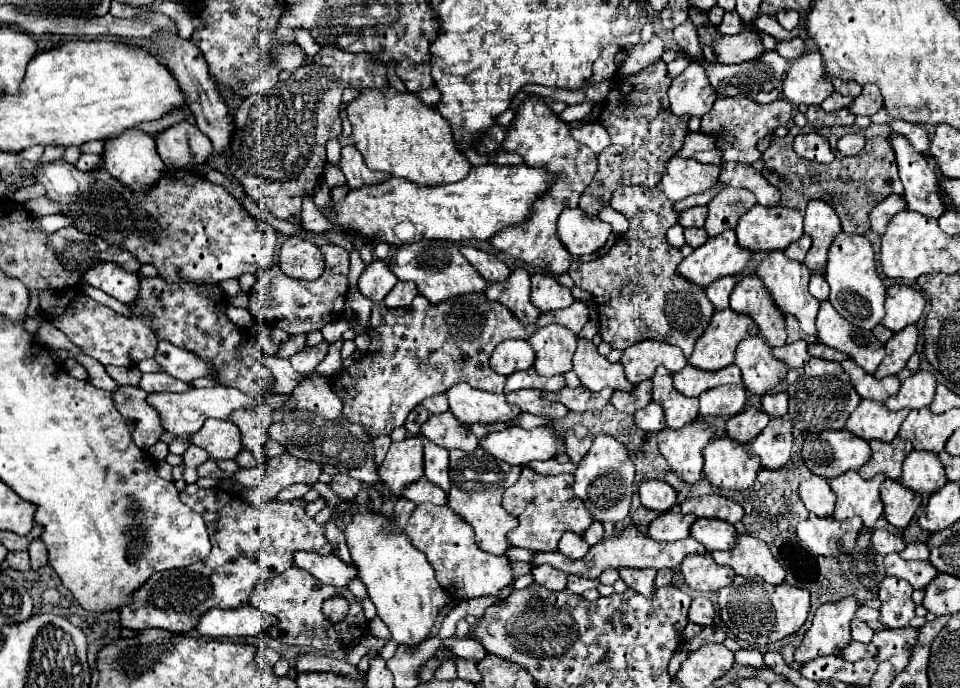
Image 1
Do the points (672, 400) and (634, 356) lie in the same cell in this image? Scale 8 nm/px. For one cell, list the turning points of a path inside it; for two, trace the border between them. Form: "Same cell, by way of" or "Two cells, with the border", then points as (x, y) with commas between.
Two cells, with the border (651, 380), (653, 378), (653, 375), (655, 374), (655, 371), (657, 370), (657, 367), (660, 366), (666, 367), (672, 374)

